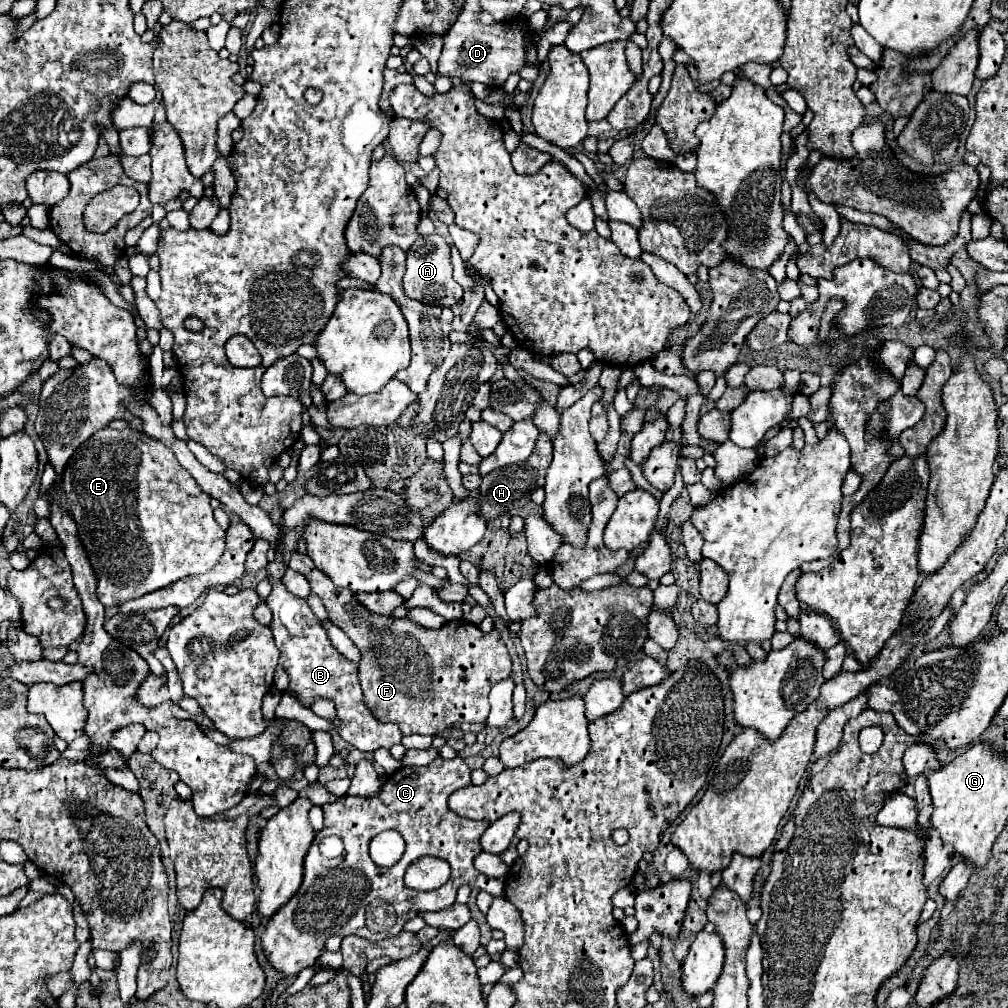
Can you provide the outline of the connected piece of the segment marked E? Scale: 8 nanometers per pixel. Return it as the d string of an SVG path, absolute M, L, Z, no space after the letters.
M101 428L81 444L69 458L61 478L61 492L55 494L55 500L75 516L79 536L99 580L97 596L107 608L141 598L181 578L205 574L223 556L225 530L213 518L213 508L209 506L211 496L177 464L169 448L163 448L163 444L133 428Z

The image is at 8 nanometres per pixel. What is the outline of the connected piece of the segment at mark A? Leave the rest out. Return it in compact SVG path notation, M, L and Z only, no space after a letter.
M439 234L423 236L409 250L409 254L407 254L407 270L405 270L405 276L403 276L403 290L413 300L447 308L455 306L463 298L463 288L453 280L451 248Z

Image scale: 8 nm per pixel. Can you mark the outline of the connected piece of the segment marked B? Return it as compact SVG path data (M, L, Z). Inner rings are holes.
M283 534L279 536L277 544L277 554L271 564L267 564L267 578L271 582L271 594L265 600L265 604L273 612L273 620L269 624L275 646L279 648L279 664L287 670L289 674L289 688L297 696L297 700L311 708L319 698L327 698L335 704L337 710L337 730L339 736L355 746L361 752L375 752L377 748L391 748L395 744L401 744L401 732L397 730L397 724L381 724L369 710L365 708L365 700L361 696L361 686L357 680L357 664L353 664L347 658L341 658L337 650L331 648L329 638L317 620L317 616L311 612L307 600L293 596L285 584L283 584L283 574L287 566L283 564Z

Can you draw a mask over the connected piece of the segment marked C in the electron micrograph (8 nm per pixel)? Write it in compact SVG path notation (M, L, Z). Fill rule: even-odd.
M437 758L427 766L399 768L383 782L377 796L341 796L337 802L325 804L325 826L315 836L305 856L305 880L301 892L297 892L297 896L293 896L293 900L263 926L261 948L267 962L281 974L299 974L303 968L317 962L325 948L325 940L333 934L355 934L371 942L397 936L403 930L403 924L419 912L449 908L455 902L459 886L465 884L485 890L491 896L503 896L505 878L483 876L473 866L473 860L481 854L479 838L489 824L461 818L455 812L449 812L447 806L447 798L471 782L469 774L471 768L463 758ZM383 830L397 830L405 840L405 852L391 868L377 866L369 856L371 838L375 832ZM325 836L339 836L343 840L341 856L325 858L319 852L319 842ZM421 856L437 856L449 862L451 878L441 888L417 892L405 886L405 868Z

